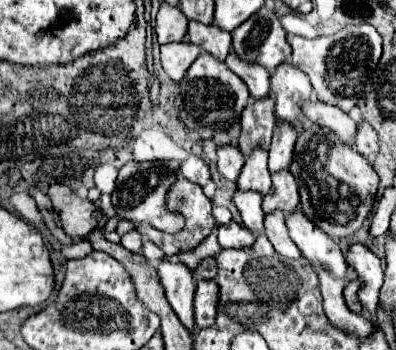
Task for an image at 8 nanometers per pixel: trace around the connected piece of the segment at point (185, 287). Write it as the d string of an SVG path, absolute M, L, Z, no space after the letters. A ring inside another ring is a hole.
M163 258L157 266L159 282L165 288L167 302L179 316L179 320L193 332L193 312L191 312L191 300L195 292L195 280L191 270L183 262L171 262L169 258Z

